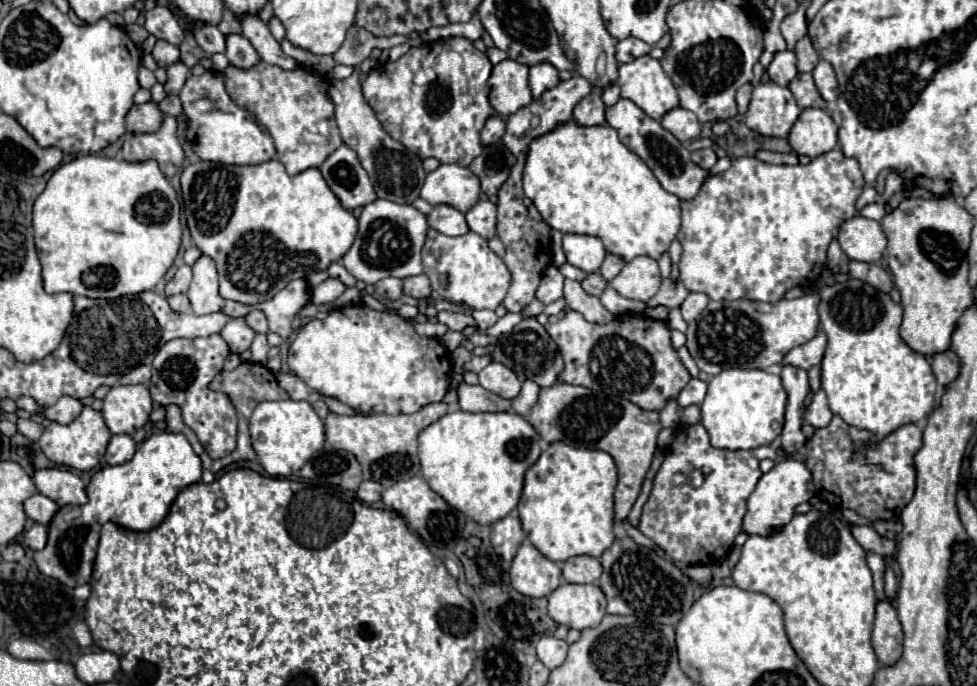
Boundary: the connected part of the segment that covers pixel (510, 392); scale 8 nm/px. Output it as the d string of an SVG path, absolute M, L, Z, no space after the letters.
M491 361L479 373L479 385L503 399L515 399L521 391L521 383L519 383L517 375L509 367L497 365L495 361Z

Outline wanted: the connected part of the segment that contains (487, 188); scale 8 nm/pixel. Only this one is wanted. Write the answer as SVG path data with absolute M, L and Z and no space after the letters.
M503 143L485 147L479 157L473 159L469 169L479 177L481 191L487 195L495 195L499 187L509 177L509 169L515 163L515 157L503 147Z

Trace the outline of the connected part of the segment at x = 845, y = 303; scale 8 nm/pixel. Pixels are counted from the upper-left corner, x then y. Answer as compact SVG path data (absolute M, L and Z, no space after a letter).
M849 279L847 283L837 283L833 287L819 283L819 295L819 321L823 333L827 335L827 351L821 363L821 389L827 393L831 411L845 423L871 431L877 441L883 441L901 425L917 423L919 419L927 417L933 409L937 381L929 361L923 355L913 353L899 337L903 319L901 305L893 303L887 293L881 293L857 279Z

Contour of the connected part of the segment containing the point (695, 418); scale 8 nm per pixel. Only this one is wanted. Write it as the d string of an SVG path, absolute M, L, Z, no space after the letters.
M691 405L687 409L683 409L681 413L681 423L683 425L695 425L701 421L701 409L697 405Z

